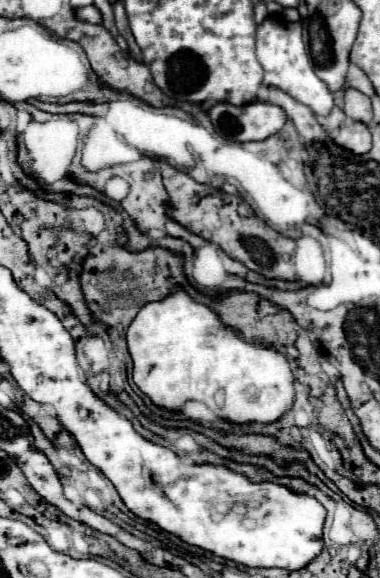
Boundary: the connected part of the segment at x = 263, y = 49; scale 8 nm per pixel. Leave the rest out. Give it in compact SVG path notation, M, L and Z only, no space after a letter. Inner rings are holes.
M265 19L257 27L257 59L265 71L263 85L275 85L299 103L307 105L315 115L329 115L333 109L333 93L327 89L327 85L315 75L309 55L305 51L303 39L301 39L301 23L287 23L287 21L275 21Z

